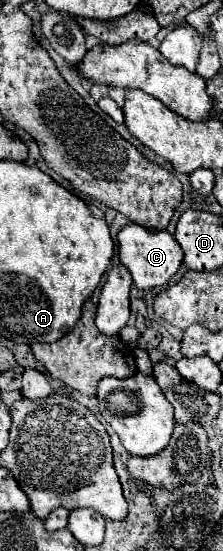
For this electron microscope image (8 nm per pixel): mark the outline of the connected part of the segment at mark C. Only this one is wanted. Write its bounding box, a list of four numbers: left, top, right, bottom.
[119,224,183,288]

